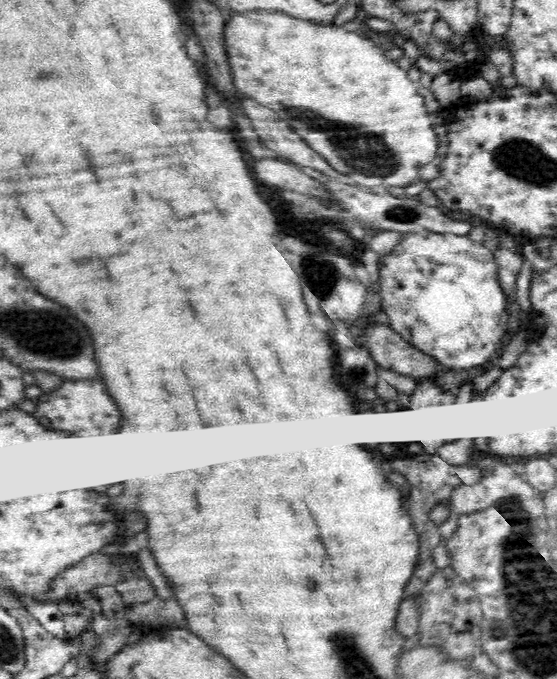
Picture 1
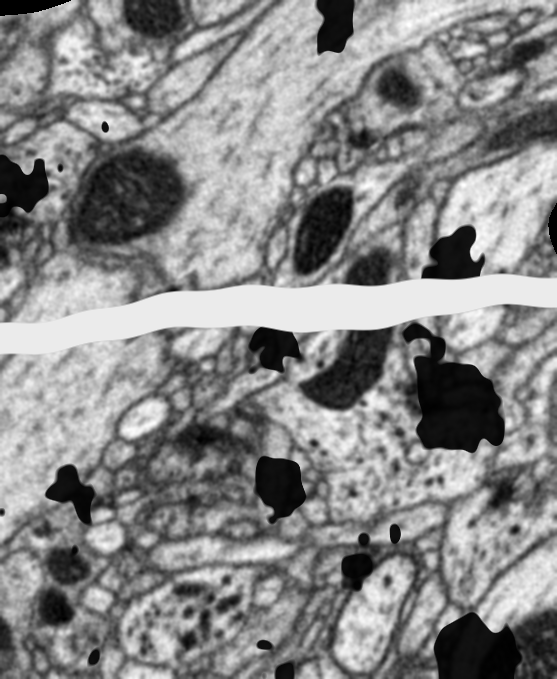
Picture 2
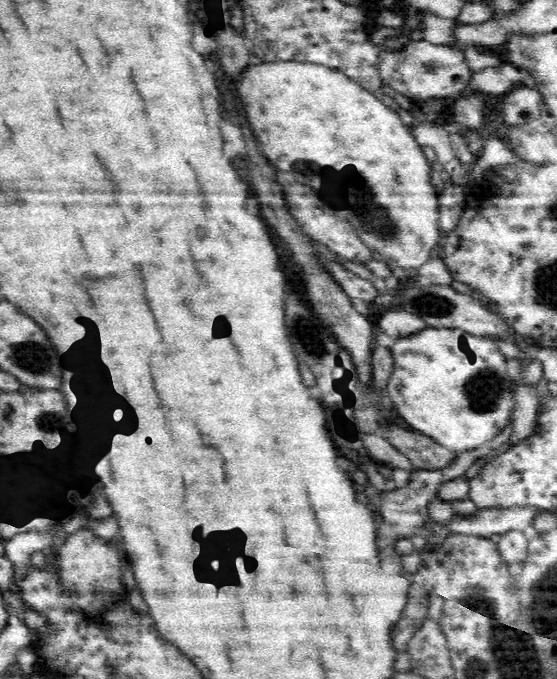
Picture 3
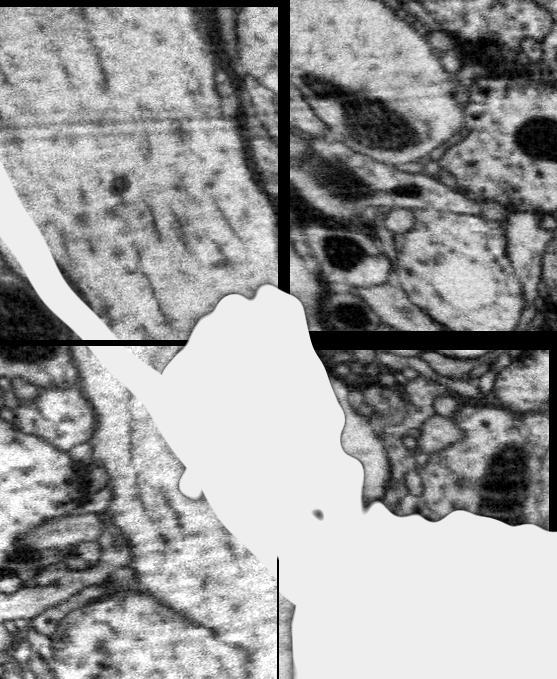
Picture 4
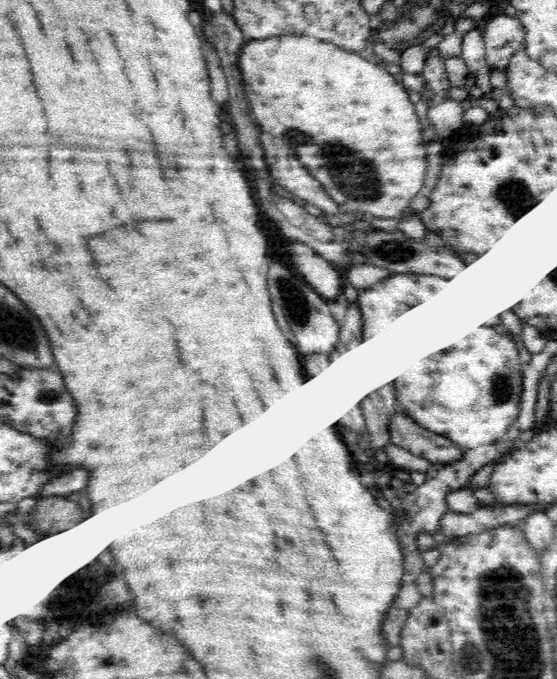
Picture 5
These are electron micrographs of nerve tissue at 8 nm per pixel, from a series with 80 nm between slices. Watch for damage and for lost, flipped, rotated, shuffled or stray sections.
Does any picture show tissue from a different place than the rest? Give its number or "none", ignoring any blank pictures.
2

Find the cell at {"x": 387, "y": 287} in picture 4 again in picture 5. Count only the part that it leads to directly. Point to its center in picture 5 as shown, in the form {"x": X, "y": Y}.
{"x": 439, "y": 449}

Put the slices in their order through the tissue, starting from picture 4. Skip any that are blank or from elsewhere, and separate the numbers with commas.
4, 1, 5, 3

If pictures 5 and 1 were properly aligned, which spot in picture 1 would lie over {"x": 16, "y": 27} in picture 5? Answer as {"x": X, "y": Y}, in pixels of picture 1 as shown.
{"x": 11, "y": 58}

